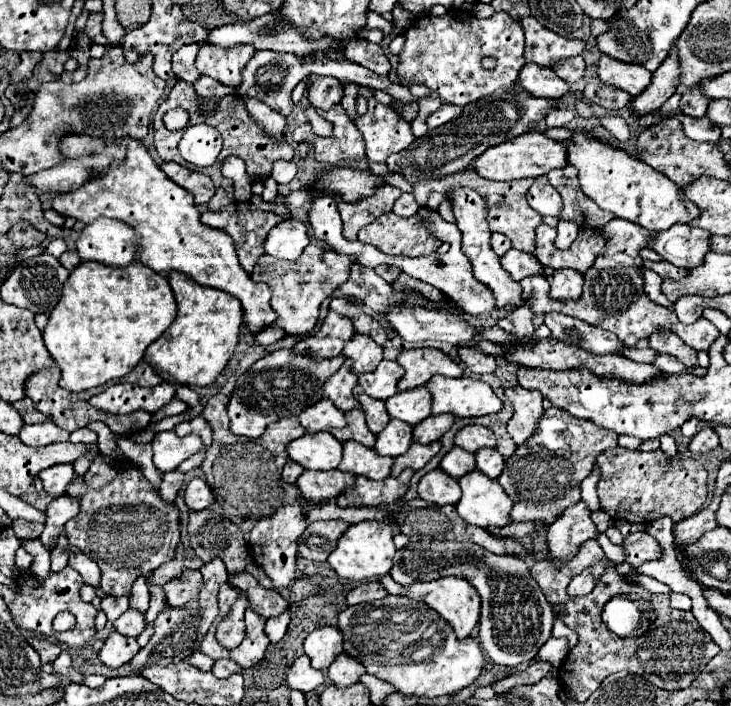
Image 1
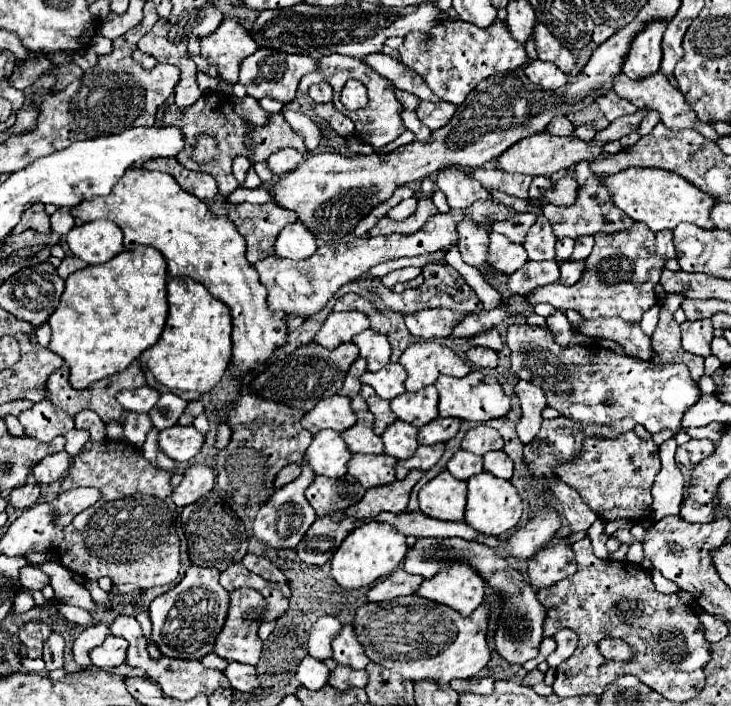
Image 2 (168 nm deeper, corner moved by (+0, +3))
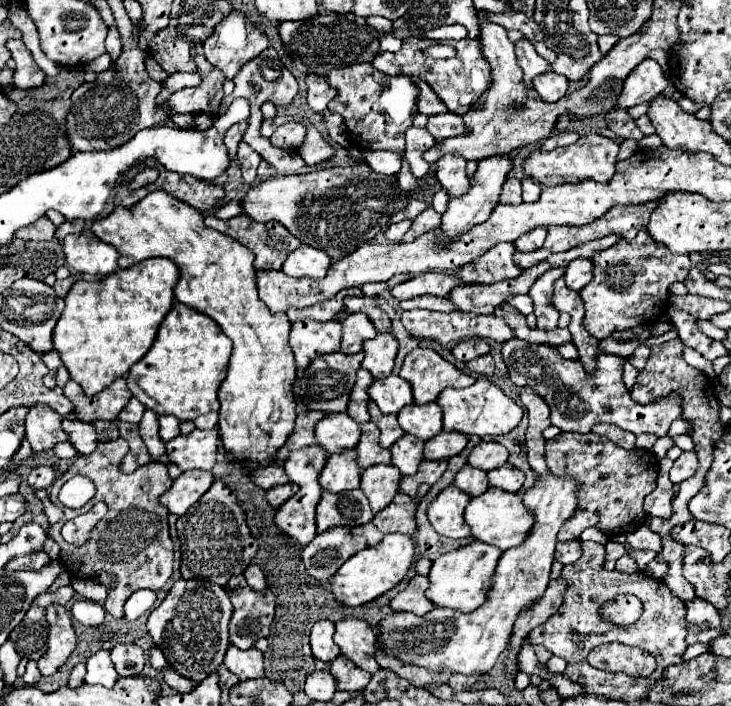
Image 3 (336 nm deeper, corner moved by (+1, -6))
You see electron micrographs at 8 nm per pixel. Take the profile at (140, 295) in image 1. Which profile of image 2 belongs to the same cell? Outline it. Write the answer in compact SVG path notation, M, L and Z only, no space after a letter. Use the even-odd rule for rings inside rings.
M137 248L135 252L123 250L113 260L109 260L105 264L87 266L87 268L77 270L77 272L73 272L73 274L67 276L67 280L65 280L65 292L61 294L61 302L59 302L57 310L51 314L51 318L49 318L49 326L51 326L49 350L55 352L55 354L59 354L67 362L67 366L69 366L69 384L73 388L87 388L89 384L93 384L93 382L97 382L101 378L109 378L113 374L123 372L135 358L139 358L141 352L145 352L147 348L151 348L159 340L159 336L161 336L161 332L165 328L167 314L169 314L167 310L169 310L169 306L167 306L167 268L165 268L165 258L161 256L161 252L157 252L155 248Z

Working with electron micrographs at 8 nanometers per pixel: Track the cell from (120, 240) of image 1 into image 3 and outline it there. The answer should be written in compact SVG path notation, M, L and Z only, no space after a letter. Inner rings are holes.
M80 233L68 235L62 241L62 251L66 257L66 265L80 273L100 273L110 275L118 269L116 249L94 235Z

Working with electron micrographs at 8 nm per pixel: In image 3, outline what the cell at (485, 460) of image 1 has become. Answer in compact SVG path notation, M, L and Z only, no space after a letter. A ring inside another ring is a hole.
M510 463L490 471L488 479L490 479L492 487L498 487L502 491L512 491L512 493L518 493L524 485L524 473L520 469L516 469L514 465L510 465Z

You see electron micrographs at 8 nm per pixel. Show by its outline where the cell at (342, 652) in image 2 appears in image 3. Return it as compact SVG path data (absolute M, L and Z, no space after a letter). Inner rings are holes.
M356 617L340 619L336 623L334 641L340 645L342 655L352 659L360 669L364 669L368 673L376 673L380 669L374 659L376 633L372 631L372 627L366 621L356 619Z

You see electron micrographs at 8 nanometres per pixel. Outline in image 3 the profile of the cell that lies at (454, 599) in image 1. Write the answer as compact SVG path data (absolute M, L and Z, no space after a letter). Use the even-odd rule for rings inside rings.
M472 541L466 547L440 555L430 569L430 575L428 575L430 587L426 591L426 597L438 607L460 609L464 613L478 609L480 605L484 605L488 597L488 589L492 587L492 573L496 571L496 561L500 559L500 555L502 555L502 549L496 549L480 541Z

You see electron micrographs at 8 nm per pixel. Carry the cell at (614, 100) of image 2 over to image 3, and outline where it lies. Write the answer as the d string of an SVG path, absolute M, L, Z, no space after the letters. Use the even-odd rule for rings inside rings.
M612 111L612 113L608 113L606 115L606 123L608 123L608 129L612 129L622 139L636 139L636 141L640 141L644 137L640 133L640 129L636 127L634 119L626 111Z

